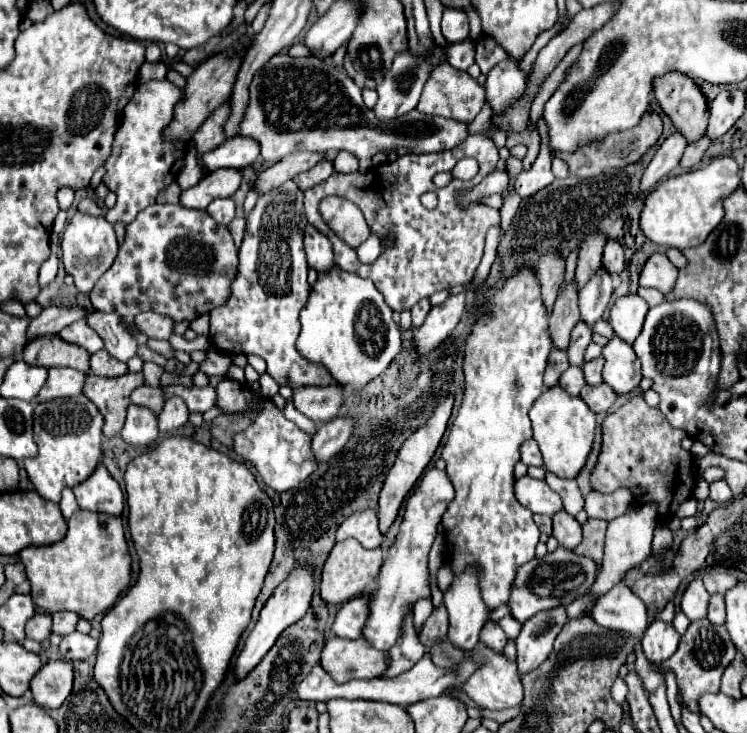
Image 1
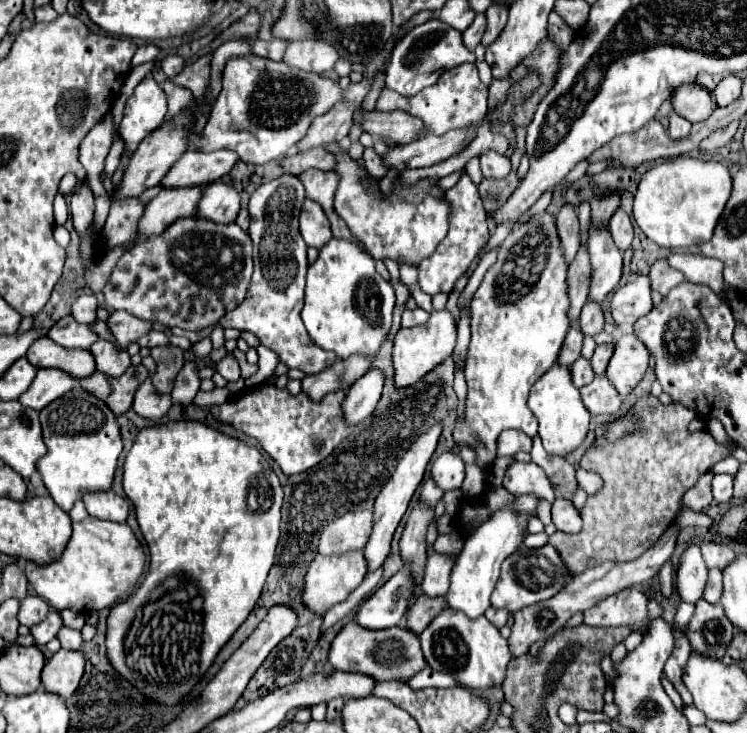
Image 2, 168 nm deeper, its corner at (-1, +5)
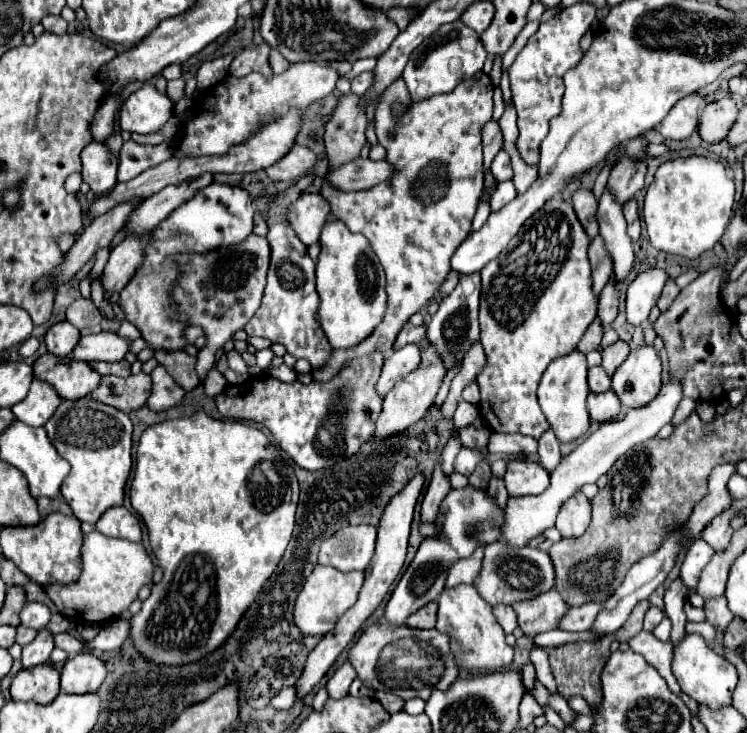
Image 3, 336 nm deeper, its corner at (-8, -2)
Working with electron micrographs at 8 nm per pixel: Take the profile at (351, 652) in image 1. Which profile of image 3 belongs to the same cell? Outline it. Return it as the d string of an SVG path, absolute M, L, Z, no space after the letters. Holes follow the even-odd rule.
M388 622L374 624L366 628L356 644L348 650L348 660L364 686L396 694L404 700L428 700L434 690L446 690L458 678L448 636L440 634L436 628L416 630L410 626L390 626Z

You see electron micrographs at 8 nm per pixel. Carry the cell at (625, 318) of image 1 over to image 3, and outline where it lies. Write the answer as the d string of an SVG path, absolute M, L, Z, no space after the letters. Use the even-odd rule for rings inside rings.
M652 268L638 274L638 278L630 282L626 292L626 320L632 326L642 326L648 322L648 314L652 306L656 306L666 280L668 276L664 270Z

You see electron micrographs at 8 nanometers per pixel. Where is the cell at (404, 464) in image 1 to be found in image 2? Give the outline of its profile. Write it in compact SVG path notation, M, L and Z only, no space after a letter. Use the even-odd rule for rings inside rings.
M435 425L433 429L429 429L429 433L421 435L411 447L409 451L405 453L405 457L399 461L393 477L385 483L385 487L381 489L381 493L377 495L375 499L375 511L373 511L373 533L363 549L365 553L365 561L367 561L367 573L371 571L377 571L383 567L385 559L389 557L389 551L391 551L391 539L393 539L393 533L395 529L399 527L399 521L403 519L407 507L409 507L409 501L415 493L415 489L419 487L423 475L425 475L425 469L427 469L427 463L437 447L437 441L439 441L439 435L441 435L441 425Z

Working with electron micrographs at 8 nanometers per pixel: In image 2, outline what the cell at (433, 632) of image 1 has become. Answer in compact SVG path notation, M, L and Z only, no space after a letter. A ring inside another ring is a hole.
M421 595L415 601L415 605L407 611L405 625L413 633L421 633L443 607L445 607L445 597L427 597L427 595Z

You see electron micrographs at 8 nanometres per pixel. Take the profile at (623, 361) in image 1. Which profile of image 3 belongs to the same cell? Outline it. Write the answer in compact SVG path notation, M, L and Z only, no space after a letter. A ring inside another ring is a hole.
M654 346L634 348L612 376L612 386L624 408L638 408L660 392L660 358Z

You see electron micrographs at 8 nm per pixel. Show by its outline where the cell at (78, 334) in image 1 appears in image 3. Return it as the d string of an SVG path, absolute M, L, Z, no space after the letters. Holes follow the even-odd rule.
M58 322L46 332L44 340L46 340L48 352L52 352L56 356L70 356L74 344L78 344L78 340L80 340L80 330L74 324Z

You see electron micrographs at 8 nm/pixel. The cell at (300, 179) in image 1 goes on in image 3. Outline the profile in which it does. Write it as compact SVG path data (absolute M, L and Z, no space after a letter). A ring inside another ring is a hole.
M296 144L296 148L292 148L288 152L288 156L284 156L282 160L278 160L274 166L266 168L266 174L272 180L298 180L302 176L306 176L308 172L312 172L316 166L316 152Z

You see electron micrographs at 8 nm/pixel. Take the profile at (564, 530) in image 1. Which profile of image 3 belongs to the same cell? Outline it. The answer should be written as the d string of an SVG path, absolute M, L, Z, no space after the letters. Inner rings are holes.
M578 492L560 508L556 528L560 530L562 538L576 538L586 532L588 524L590 524L590 502L582 492Z

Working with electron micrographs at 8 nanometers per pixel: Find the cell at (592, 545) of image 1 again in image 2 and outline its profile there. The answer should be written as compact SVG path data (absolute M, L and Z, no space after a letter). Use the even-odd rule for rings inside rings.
M653 395L641 397L637 403L637 409L645 413L645 421L633 437L623 437L617 443L603 445L603 449L591 447L583 459L579 461L581 467L595 471L603 479L603 489L597 491L595 495L587 497L585 511L581 509L581 519L583 519L583 529L577 535L567 535L563 531L555 531L549 537L549 543L557 549L561 561L565 563L567 571L571 577L583 573L587 567L601 565L605 561L633 561L647 549L651 549L661 533L671 525L671 521L677 515L677 509L681 507L681 497L687 489L691 489L697 479L707 473L717 461L725 459L729 455L729 449L721 443L717 443L709 431L695 431L691 433L689 421L693 419L693 409L687 409L681 403L671 403L663 405L659 399Z

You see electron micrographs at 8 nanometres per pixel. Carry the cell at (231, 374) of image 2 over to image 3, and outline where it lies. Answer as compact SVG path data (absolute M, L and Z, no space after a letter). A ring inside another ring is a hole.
M228 352L226 356L228 356L228 366L230 366L230 370L240 372L240 374L248 374L248 366L246 366L246 362L242 360L242 356L240 356L238 352Z

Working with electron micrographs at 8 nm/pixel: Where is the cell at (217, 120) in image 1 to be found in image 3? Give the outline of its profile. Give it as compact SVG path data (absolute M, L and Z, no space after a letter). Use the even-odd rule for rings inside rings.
M178 78L178 80L168 82L168 98L172 102L178 102L180 98L184 98L184 86L186 86L184 78Z

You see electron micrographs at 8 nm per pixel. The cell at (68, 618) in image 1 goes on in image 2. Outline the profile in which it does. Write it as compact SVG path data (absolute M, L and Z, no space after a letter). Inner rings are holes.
M51 611L41 623L37 623L37 625L31 627L31 635L33 635L33 639L35 639L35 647L47 645L47 643L57 635L57 631L59 631L61 627L63 627L63 623L61 623L59 613L57 613L57 611Z

